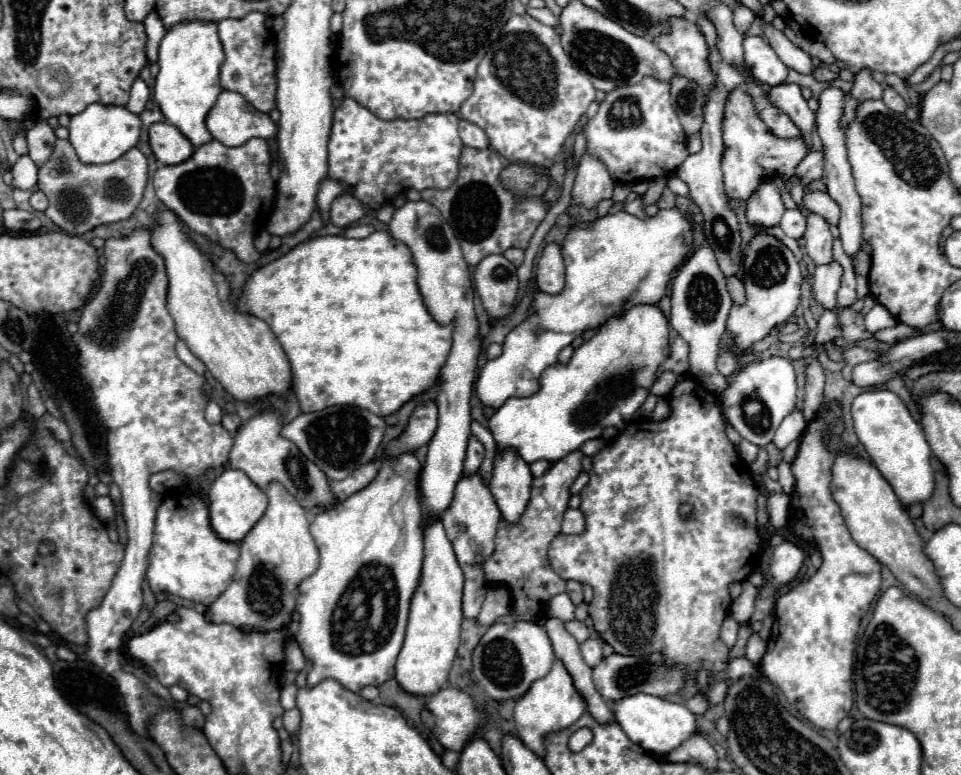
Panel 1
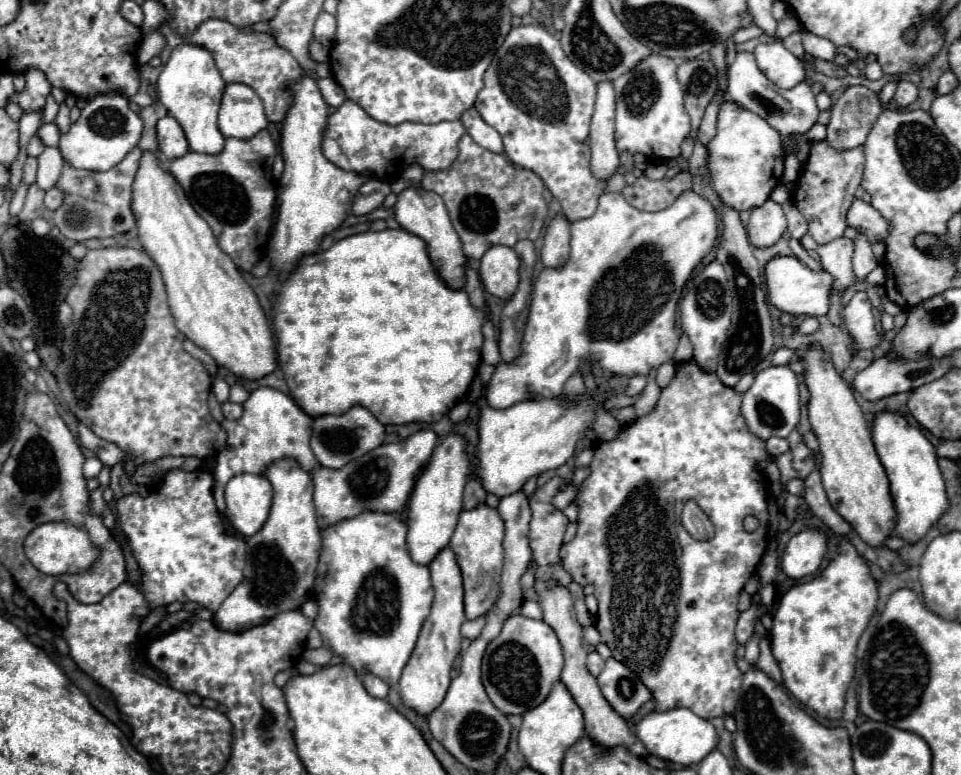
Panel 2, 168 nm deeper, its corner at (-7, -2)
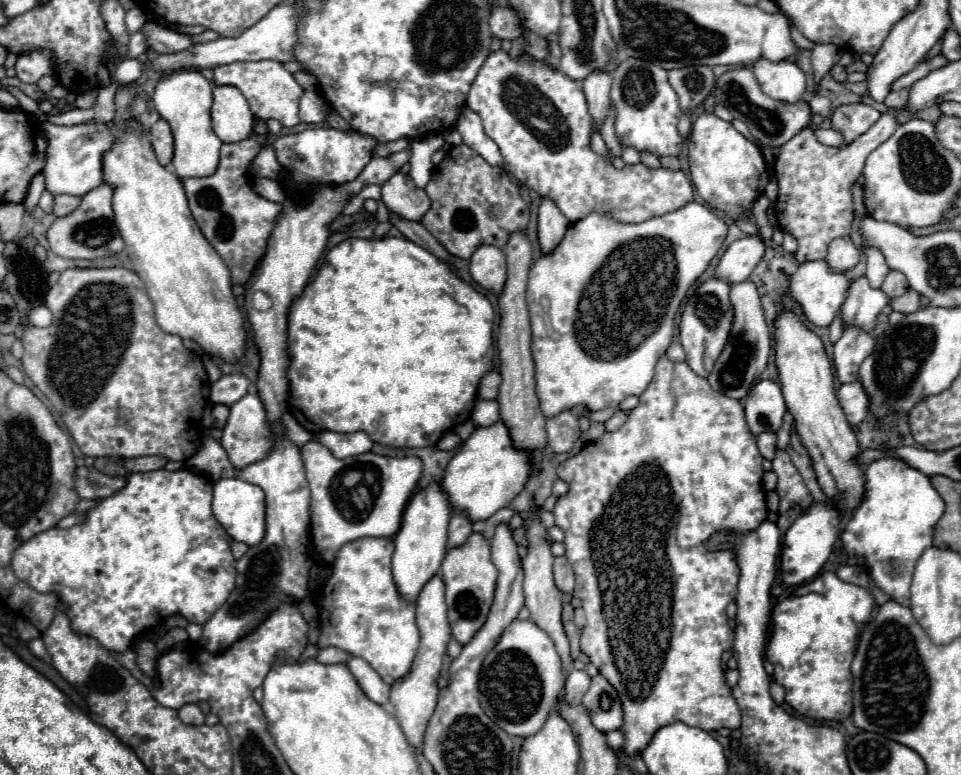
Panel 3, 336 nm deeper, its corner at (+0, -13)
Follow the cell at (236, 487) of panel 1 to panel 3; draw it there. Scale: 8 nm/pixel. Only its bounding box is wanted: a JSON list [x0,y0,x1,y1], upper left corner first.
[212,478,264,546]

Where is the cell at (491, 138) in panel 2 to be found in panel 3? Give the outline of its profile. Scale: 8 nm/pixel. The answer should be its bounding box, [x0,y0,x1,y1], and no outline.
[454,108,502,166]

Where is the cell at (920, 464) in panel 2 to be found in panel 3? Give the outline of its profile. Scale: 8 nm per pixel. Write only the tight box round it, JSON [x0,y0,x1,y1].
[840,456,944,606]

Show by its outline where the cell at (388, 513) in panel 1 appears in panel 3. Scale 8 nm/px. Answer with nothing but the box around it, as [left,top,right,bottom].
[318,538,420,684]

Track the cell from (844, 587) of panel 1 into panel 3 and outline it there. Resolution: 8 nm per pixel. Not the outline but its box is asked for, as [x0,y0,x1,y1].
[766,572,876,720]

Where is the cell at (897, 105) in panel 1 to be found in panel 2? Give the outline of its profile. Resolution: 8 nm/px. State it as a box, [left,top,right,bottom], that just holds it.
[893,81,919,107]

